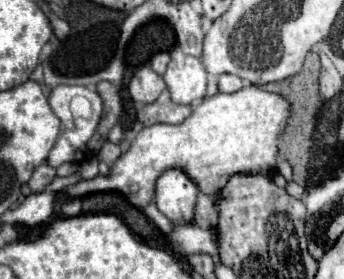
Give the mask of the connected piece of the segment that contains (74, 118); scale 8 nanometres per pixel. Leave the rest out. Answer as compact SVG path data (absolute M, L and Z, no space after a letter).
M60 84L60 86L50 88L48 94L42 90L50 108L60 118L60 136L58 136L56 144L52 146L48 160L46 160L52 168L58 168L64 162L84 162L88 158L90 150L86 144L88 144L90 136L94 134L94 130L100 122L100 116L102 116L102 100L98 96L96 86L98 84L94 84L94 88L88 88L82 84Z

